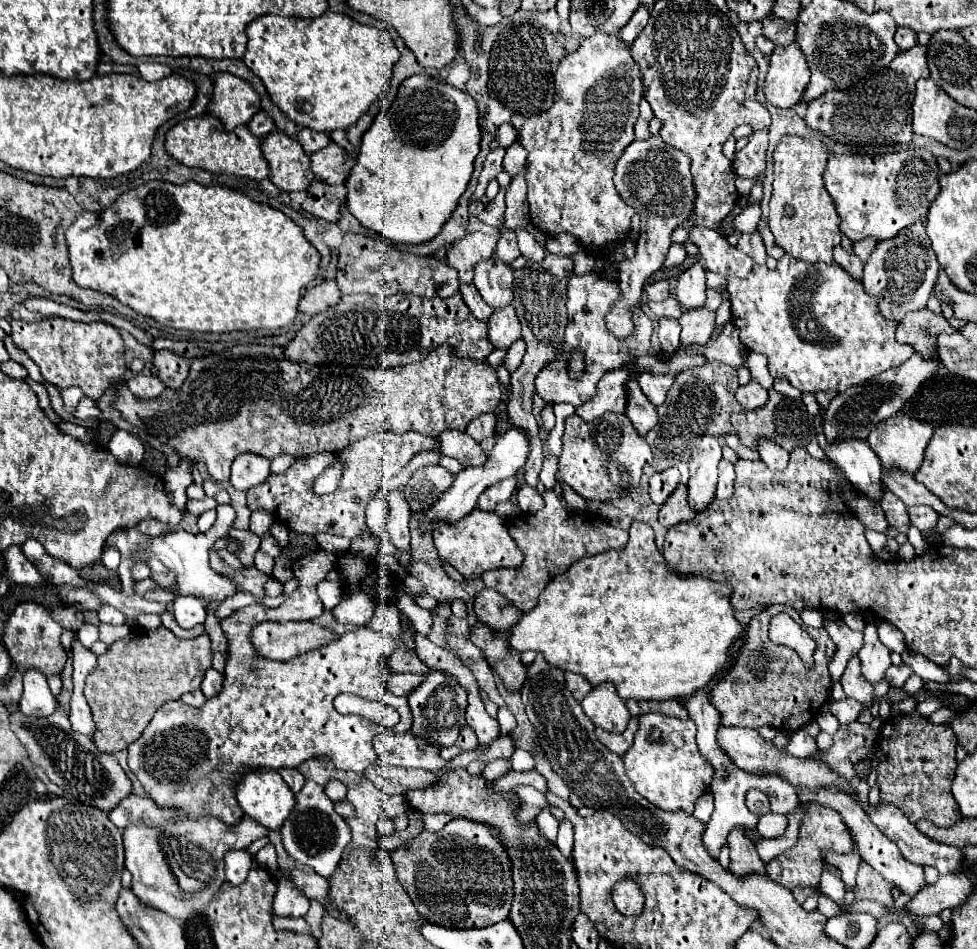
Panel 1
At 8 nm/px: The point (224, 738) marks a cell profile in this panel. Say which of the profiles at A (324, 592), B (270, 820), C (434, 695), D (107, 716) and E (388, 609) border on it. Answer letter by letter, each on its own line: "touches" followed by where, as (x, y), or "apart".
A: touches (317, 594)
B: touches (240, 778)
C: touches (410, 710)
D: touches (150, 721)
E: touches (383, 633)

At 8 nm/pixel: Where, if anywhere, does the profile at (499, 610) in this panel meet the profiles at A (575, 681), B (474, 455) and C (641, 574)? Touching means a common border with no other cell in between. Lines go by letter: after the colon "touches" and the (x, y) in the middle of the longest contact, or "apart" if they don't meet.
A: apart
B: apart
C: touches (515, 622)

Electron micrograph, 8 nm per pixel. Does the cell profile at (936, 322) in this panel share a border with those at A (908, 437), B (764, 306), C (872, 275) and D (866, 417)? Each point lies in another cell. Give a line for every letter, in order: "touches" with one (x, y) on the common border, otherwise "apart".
A: apart
B: touches (901, 342)
C: touches (911, 310)
D: touches (925, 358)

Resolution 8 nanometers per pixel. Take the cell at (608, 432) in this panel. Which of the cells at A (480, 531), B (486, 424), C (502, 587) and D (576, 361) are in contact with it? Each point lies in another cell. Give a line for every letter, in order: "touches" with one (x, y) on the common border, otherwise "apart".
A: apart
B: apart
C: touches (557, 466)
D: apart

